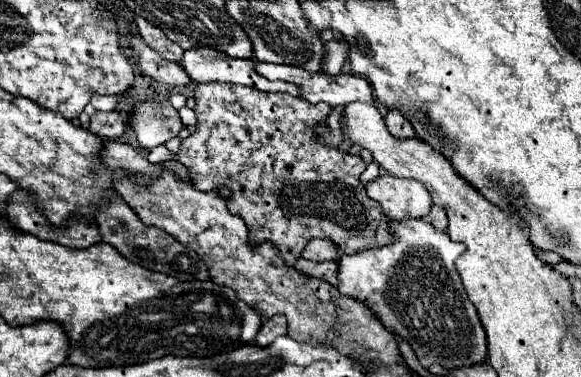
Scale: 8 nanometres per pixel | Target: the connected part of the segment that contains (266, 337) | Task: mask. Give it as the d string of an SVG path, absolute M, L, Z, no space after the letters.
M275 315L273 319L267 319L267 321L263 323L263 327L261 327L261 331L257 333L253 345L257 345L257 347L267 347L267 345L271 345L277 337L281 337L281 335L285 335L285 333L287 333L287 323L285 323L283 315Z

